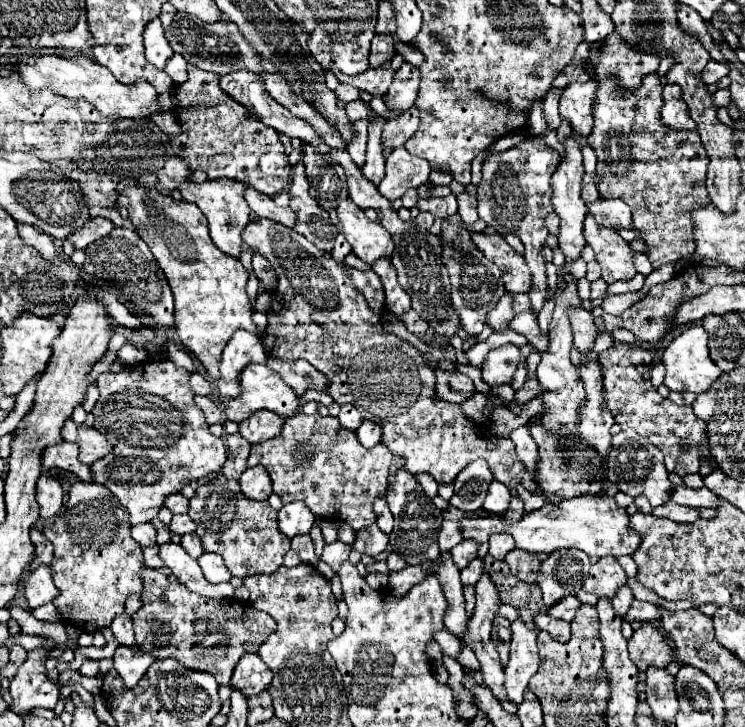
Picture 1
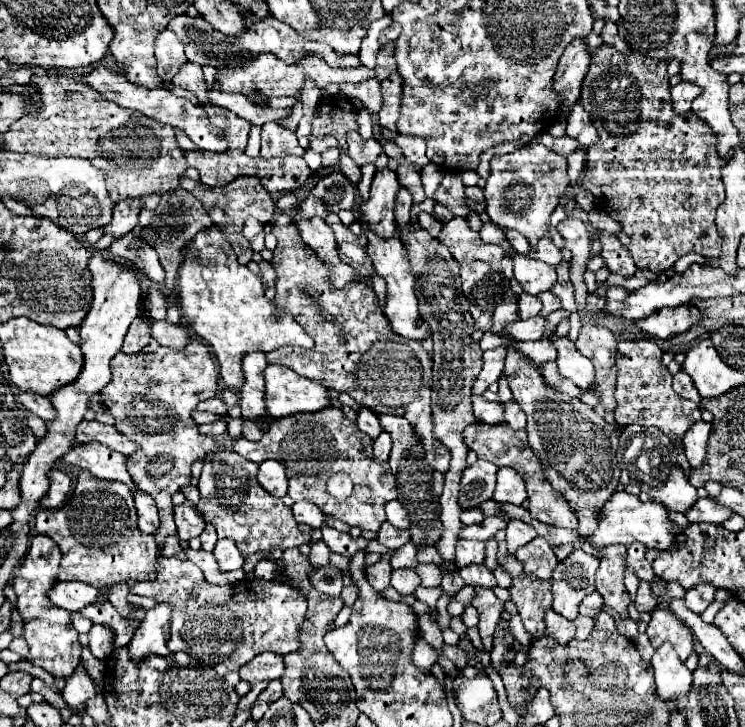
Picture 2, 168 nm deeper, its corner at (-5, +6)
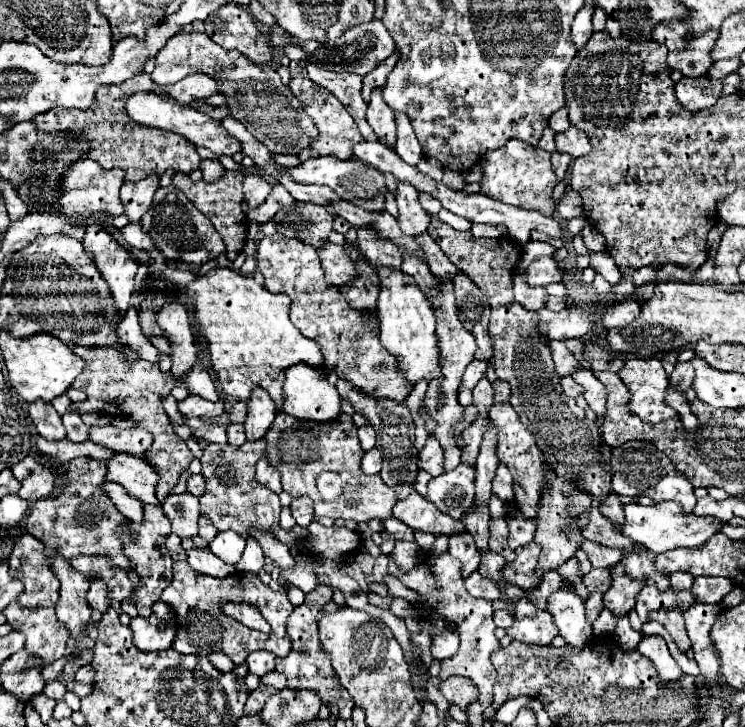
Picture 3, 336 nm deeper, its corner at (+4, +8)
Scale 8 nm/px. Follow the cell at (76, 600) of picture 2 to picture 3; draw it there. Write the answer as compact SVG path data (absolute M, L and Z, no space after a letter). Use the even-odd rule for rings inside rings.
M92 580L90 588L86 592L86 602L92 610L104 612L110 606L110 598L106 596L106 584L102 580Z

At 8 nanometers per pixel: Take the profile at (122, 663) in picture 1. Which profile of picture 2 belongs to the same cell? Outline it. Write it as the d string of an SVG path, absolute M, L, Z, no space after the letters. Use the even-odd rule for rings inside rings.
M157 604L155 608L147 610L137 634L129 644L129 654L133 660L143 658L145 654L159 654L167 656L167 638L171 636L169 628L169 604Z

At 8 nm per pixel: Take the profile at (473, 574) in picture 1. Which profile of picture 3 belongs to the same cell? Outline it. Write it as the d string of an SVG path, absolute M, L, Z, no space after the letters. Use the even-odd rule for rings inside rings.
M474 572L466 578L466 590L474 598L486 598L486 600L498 600L500 598L498 586L492 580L484 578L480 572Z

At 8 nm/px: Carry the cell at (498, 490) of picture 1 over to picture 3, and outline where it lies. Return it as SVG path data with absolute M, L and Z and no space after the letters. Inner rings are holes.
M498 464L496 476L492 480L492 492L506 504L514 502L514 488L512 488L512 474L506 464Z

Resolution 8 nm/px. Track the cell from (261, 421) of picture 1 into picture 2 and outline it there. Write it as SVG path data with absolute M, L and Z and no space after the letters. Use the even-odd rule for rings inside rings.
M245 420L245 424L243 424L243 438L255 442L255 440L259 440L261 436L263 436L261 424L255 422L255 420Z

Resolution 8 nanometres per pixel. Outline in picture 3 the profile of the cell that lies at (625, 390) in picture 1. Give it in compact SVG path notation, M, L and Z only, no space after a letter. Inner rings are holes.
M626 358L624 368L618 372L622 382L630 390L628 408L632 414L640 416L648 424L658 424L664 420L680 420L678 412L666 404L666 388L668 388L668 376L662 368L662 362L658 358Z

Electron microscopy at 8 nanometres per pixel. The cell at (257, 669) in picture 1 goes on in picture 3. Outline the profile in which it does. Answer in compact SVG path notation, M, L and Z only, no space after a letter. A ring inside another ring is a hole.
M266 650L252 652L252 656L246 660L248 672L256 674L256 676L264 676L266 672L274 670L274 664L276 664L274 660L276 660L276 656L272 652L266 652Z

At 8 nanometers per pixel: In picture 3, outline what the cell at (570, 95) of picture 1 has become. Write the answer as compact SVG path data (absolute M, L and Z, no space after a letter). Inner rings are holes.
M570 124L568 130L556 134L556 150L578 158L578 156L584 156L590 152L590 140L582 130L578 130L576 126Z

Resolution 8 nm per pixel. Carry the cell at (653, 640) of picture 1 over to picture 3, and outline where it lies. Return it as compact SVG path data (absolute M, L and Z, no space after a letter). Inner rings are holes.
M658 610L658 612L650 612L650 620L660 622L674 638L678 650L684 654L690 648L690 640L684 628L684 618L680 610Z

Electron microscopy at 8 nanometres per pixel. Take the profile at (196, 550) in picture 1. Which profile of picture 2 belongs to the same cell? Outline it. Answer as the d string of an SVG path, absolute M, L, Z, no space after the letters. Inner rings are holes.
M207 524L207 526L205 526L205 530L203 530L203 534L199 536L199 540L201 540L201 548L203 548L203 550L207 550L207 552L211 552L211 550L215 548L215 542L217 542L219 538L217 538L215 528L213 528L211 524Z

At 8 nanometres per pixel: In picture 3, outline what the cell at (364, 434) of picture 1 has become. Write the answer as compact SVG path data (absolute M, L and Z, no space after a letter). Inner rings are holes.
M372 448L362 458L362 470L364 474L378 474L382 468L382 454L378 448Z

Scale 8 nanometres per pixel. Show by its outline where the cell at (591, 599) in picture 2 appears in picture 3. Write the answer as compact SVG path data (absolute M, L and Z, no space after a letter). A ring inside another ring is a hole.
M590 594L590 596L584 600L584 604L586 604L586 618L590 620L590 624L592 624L592 622L596 622L598 614L600 614L600 612L602 612L602 608L604 608L602 594Z

